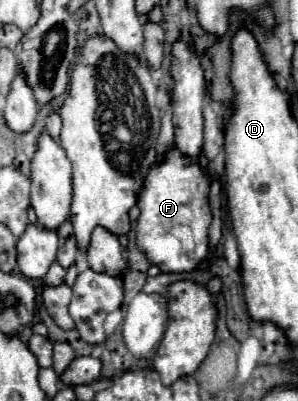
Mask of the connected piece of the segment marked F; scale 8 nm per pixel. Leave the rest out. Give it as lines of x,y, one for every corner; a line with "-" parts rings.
177,148
169,150
165,154
165,160
161,164
153,164
145,184
141,188
139,194
139,220
137,220
137,244
139,250
143,250
149,258
151,264
159,266
161,272
191,272
195,270
207,256
207,246
209,246
209,224
211,224
211,210
209,210
209,180
203,174
203,170
199,168
197,162
189,160
187,156
183,156

